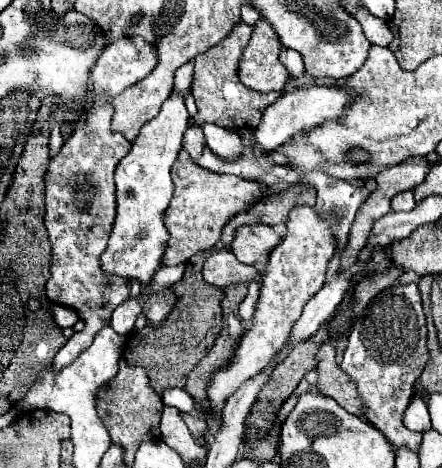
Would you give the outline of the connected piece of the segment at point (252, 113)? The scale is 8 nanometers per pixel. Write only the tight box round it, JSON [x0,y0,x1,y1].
[191,22,285,130]

